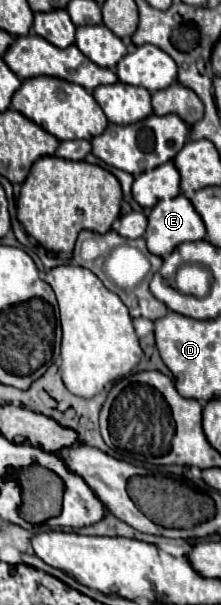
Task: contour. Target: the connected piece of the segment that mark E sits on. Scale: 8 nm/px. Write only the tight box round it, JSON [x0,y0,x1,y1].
[145,195,205,255]

